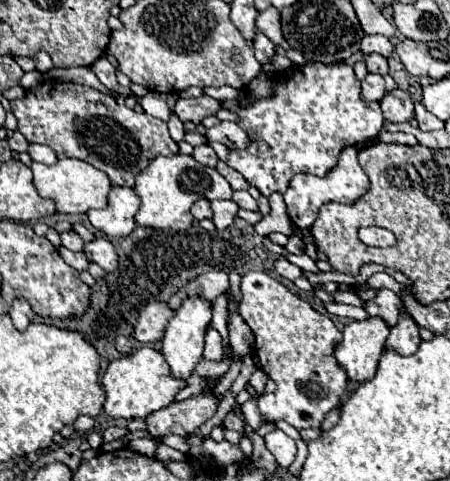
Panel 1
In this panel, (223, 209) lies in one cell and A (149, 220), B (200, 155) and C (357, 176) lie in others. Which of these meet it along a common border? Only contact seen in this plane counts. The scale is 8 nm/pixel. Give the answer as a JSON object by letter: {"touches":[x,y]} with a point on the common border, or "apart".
{"A":{"touches":[220,198]},"B":"apart","C":"apart"}

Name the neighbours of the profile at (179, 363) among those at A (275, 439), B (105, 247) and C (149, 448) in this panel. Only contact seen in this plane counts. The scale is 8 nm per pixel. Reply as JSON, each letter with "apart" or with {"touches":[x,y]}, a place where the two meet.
{"A":"apart","B":"apart","C":"apart"}

